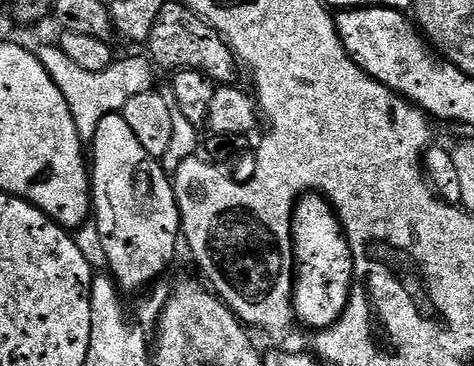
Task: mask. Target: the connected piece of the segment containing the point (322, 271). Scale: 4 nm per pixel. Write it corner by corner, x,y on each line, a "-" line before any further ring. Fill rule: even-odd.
307,193
296,204
292,211
292,252
294,255
294,285
292,287
292,307
296,309
296,318
306,325
313,326
313,331
327,330
342,316
352,295
352,273
354,260
348,236
340,220
336,217
328,199
314,193

